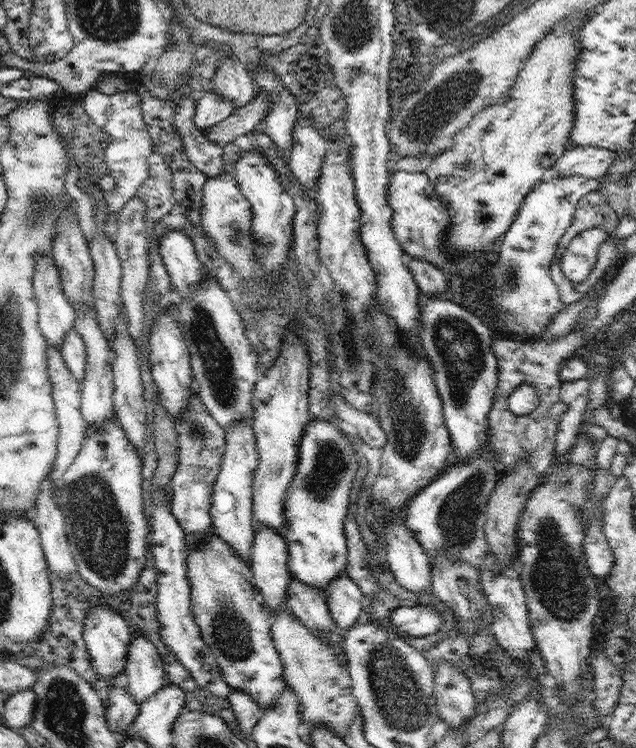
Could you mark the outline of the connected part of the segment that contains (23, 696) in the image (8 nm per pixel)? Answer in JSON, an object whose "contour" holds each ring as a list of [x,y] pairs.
{"contour":[[[33,688],[20,690],[9,696],[4,704],[5,725],[14,731],[31,726],[37,709],[37,696]]]}

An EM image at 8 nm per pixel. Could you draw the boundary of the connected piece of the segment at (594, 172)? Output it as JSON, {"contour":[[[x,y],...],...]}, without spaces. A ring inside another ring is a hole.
{"contour":[[[576,146],[565,150],[563,155],[553,164],[552,173],[566,176],[584,176],[584,178],[601,178],[610,169],[616,152],[608,148],[596,146]]]}

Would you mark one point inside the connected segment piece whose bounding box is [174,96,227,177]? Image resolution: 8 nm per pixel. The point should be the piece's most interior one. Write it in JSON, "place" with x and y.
{"place":[207,157]}

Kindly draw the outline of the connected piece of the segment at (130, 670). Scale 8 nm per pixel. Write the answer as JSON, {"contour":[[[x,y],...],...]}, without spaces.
{"contour":[[[133,632],[124,670],[128,692],[139,705],[154,696],[166,683],[164,662],[156,646],[140,632]]]}

